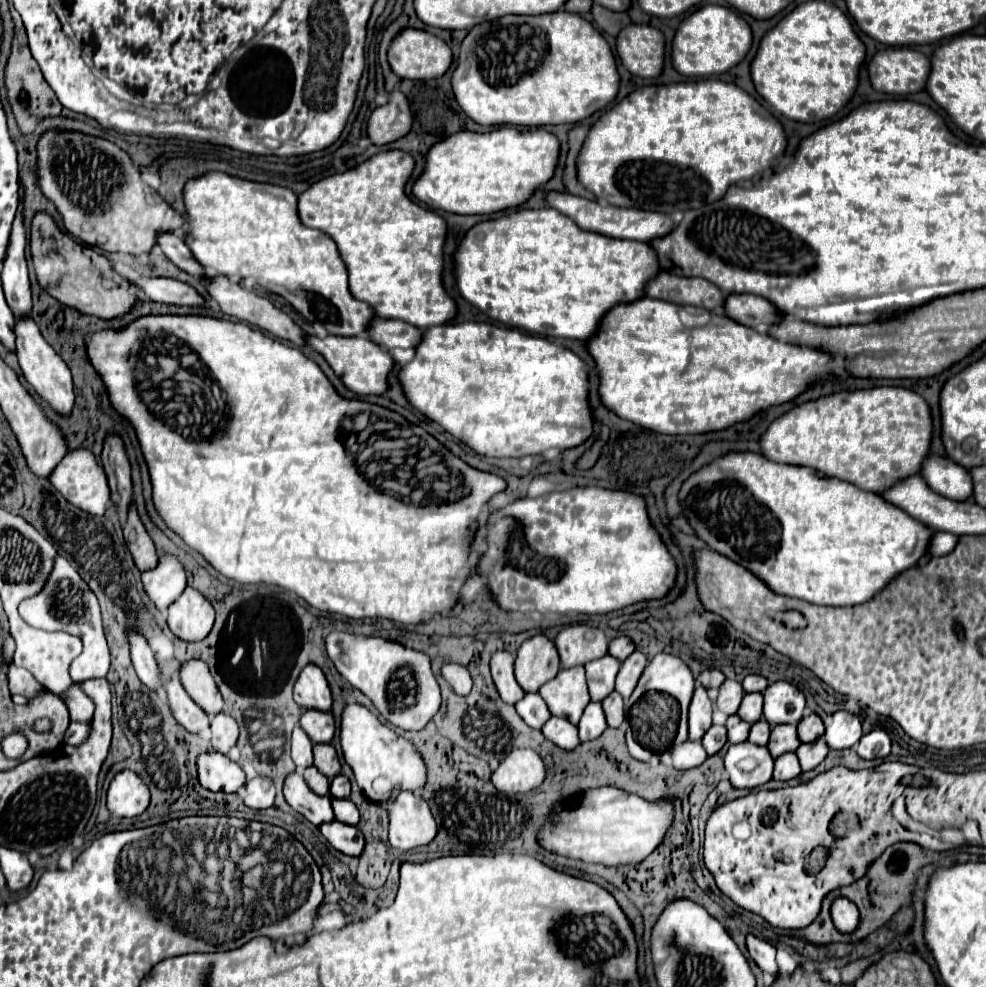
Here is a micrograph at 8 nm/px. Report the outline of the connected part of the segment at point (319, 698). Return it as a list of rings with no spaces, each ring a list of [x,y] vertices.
[[[307,665],[295,683],[295,701],[305,709],[331,711],[333,697],[323,671],[317,665]]]

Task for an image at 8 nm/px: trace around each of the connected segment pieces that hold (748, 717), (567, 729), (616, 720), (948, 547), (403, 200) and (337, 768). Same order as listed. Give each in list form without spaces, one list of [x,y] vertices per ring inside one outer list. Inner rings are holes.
[[[747,693],[737,713],[747,723],[757,723],[763,717],[763,695],[761,693]]]
[[[551,717],[549,723],[543,727],[543,735],[565,751],[575,749],[581,743],[579,735],[577,735],[577,725],[569,723],[563,717]]]
[[[613,691],[605,701],[603,701],[603,711],[607,717],[609,727],[619,727],[625,719],[625,707],[623,707],[623,697]]]
[[[935,533],[933,535],[933,541],[931,541],[931,547],[929,547],[929,555],[931,557],[939,557],[941,553],[951,553],[957,545],[957,535],[953,533]]]
[[[405,151],[379,153],[351,171],[329,175],[313,183],[299,195],[299,217],[307,227],[319,229],[335,239],[341,257],[349,267],[349,289],[357,299],[367,301],[379,317],[401,319],[427,329],[455,319],[457,305],[443,287],[443,245],[447,239],[447,223],[437,213],[419,207],[407,197],[405,185],[411,179],[413,169],[415,159]]]
[[[315,745],[315,767],[329,779],[341,773],[341,763],[333,745]]]

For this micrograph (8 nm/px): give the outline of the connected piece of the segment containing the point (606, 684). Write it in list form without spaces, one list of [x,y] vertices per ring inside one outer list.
[[[611,655],[589,661],[585,665],[587,685],[593,701],[603,701],[615,689],[615,677],[619,669],[621,669],[621,663]]]

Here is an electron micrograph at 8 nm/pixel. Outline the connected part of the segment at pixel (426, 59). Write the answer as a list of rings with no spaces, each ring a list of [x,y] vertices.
[[[405,29],[389,47],[389,65],[401,79],[437,79],[453,63],[451,47],[433,33]]]

